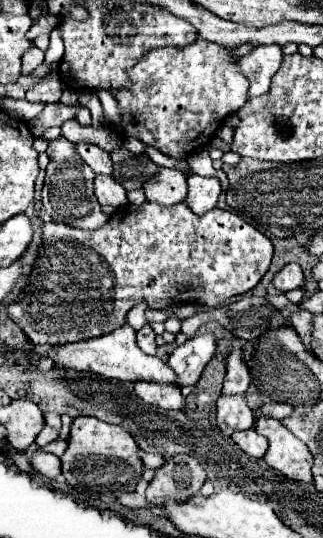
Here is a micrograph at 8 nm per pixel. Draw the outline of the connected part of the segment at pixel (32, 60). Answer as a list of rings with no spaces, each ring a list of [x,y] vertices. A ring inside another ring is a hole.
[[[30,47],[24,55],[22,55],[22,73],[30,75],[40,63],[44,61],[44,51],[40,51],[38,47]]]

